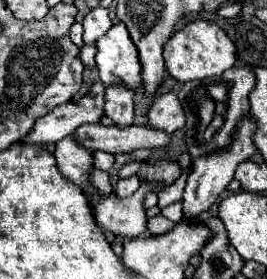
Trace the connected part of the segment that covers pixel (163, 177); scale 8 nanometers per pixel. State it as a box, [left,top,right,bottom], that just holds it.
[119,159,181,183]

